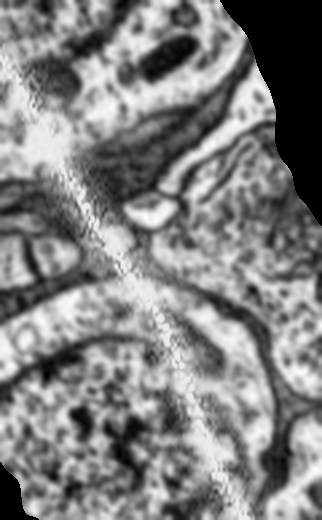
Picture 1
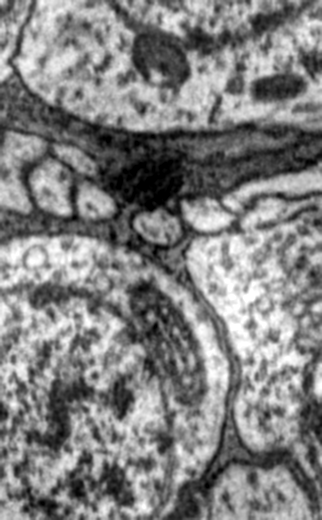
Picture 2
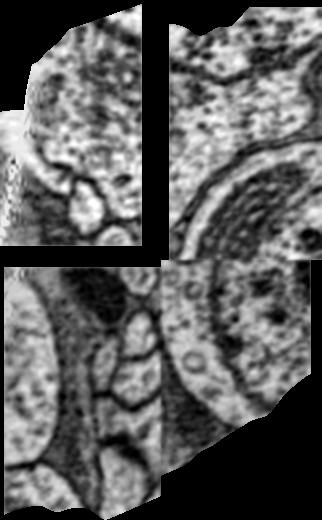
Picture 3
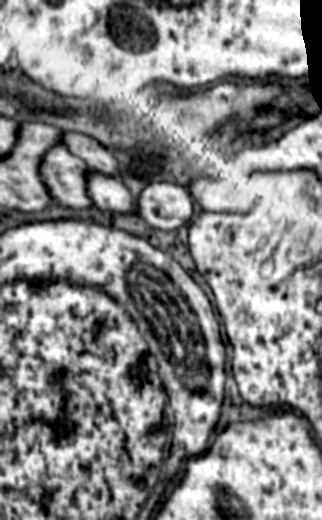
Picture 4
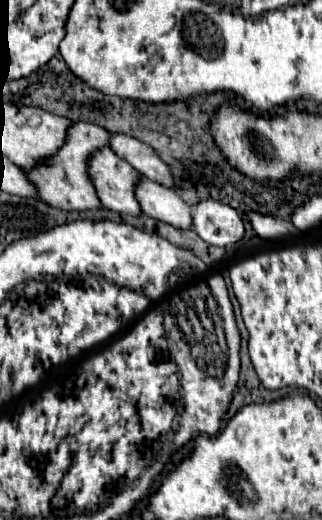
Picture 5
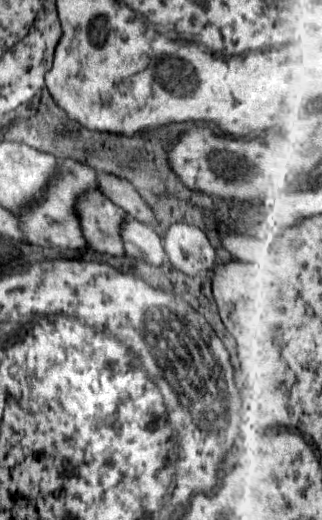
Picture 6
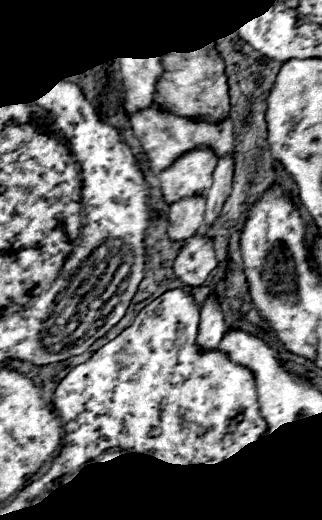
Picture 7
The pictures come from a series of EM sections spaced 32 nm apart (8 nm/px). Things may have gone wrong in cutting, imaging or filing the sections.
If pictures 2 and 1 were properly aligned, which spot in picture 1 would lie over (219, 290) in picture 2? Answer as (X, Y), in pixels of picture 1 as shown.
(195, 270)

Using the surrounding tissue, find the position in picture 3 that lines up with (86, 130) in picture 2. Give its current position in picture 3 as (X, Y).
(70, 369)

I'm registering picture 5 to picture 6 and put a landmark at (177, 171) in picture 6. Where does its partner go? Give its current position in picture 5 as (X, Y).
(214, 147)

